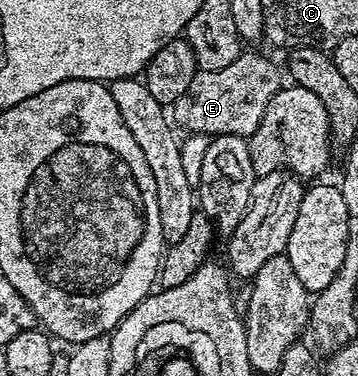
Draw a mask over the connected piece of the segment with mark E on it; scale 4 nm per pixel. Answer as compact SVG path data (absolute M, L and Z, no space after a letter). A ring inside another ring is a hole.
M242 52L238 60L226 64L226 68L197 72L194 80L190 80L190 88L186 88L171 107L171 117L177 127L185 126L185 131L194 134L233 134L249 139L258 124L262 124L270 100L282 89L280 74L282 78L281 67L279 70L270 59Z

